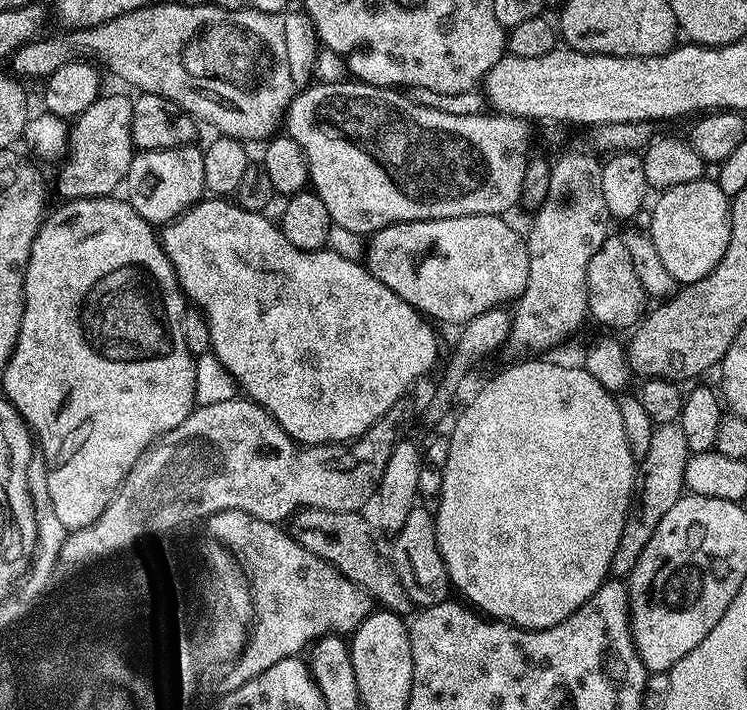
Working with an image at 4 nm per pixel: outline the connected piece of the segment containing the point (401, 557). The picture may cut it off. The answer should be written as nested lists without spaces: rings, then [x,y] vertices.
[[[417,506],[410,510],[406,522],[394,533],[391,541],[394,566],[398,570],[398,578],[402,586],[406,586],[406,594],[413,605],[429,608],[449,599],[450,581],[444,565],[442,554],[436,541],[436,517],[433,509],[428,506]]]

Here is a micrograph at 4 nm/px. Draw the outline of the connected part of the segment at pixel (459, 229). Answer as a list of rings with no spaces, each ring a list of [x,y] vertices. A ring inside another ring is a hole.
[[[498,215],[399,221],[390,226],[386,226],[382,230],[371,233],[370,239],[366,244],[366,267],[370,274],[374,274],[374,278],[378,278],[378,282],[382,282],[382,286],[390,286],[390,290],[394,290],[394,294],[398,294],[398,298],[410,302],[410,306],[414,306],[414,310],[418,310],[423,316],[428,317],[429,321],[437,322],[436,320],[441,320],[444,324],[462,326],[466,322],[470,322],[470,318],[478,318],[478,314],[486,314],[486,310],[507,305],[509,303],[507,300],[511,300],[511,302],[515,301],[526,290],[527,279],[530,276],[530,258],[527,254],[527,242],[521,233],[519,236],[504,220],[507,219],[503,215]]]

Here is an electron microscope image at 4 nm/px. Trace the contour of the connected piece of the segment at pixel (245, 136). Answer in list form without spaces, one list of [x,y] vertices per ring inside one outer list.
[[[153,2],[150,6],[123,12],[118,18],[91,28],[73,27],[72,32],[41,35],[13,52],[10,65],[17,72],[13,72],[17,77],[25,81],[44,82],[54,74],[54,70],[62,70],[62,66],[72,60],[91,57],[88,55],[93,52],[114,75],[133,84],[136,90],[158,94],[174,102],[197,121],[205,120],[210,127],[217,128],[217,133],[245,142],[264,142],[279,129],[276,128],[279,124],[281,127],[292,99],[309,87],[313,79],[312,63],[316,60],[318,37],[307,15],[292,11],[262,14],[262,10],[251,6],[242,10],[222,10],[212,2],[205,2],[202,6]]]

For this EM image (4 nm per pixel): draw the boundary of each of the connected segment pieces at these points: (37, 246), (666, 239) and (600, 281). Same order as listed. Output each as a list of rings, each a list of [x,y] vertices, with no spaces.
[[[101,198],[99,200],[70,200],[61,203],[61,208],[56,213],[45,215],[44,223],[41,224],[38,234],[32,243],[30,250],[30,258],[26,266],[26,274],[24,275],[24,313],[22,314],[22,322],[20,323],[20,333],[16,339],[16,344],[12,348],[12,355],[8,358],[8,365],[2,370],[4,376],[4,392],[3,395],[16,407],[16,412],[22,417],[24,423],[28,425],[31,435],[34,437],[35,443],[38,445],[39,455],[44,457],[44,467],[48,470],[48,489],[50,490],[50,502],[54,506],[54,514],[58,518],[61,529],[71,530],[73,528],[81,528],[89,525],[98,518],[98,514],[102,514],[102,510],[108,505],[108,499],[116,492],[116,487],[126,478],[126,474],[134,466],[134,462],[138,462],[140,457],[149,446],[156,441],[157,436],[166,434],[170,430],[174,430],[174,426],[182,426],[184,419],[192,413],[196,404],[194,398],[194,370],[196,369],[196,361],[190,354],[190,350],[186,350],[186,338],[182,338],[182,318],[186,311],[186,297],[180,291],[180,283],[176,277],[176,271],[172,268],[170,258],[164,253],[158,239],[158,232],[153,225],[142,218],[142,214],[138,214],[138,210],[134,210],[127,199],[120,198]]]
[[[712,178],[665,188],[657,196],[660,197],[652,208],[650,235],[666,270],[670,270],[680,286],[706,278],[706,274],[710,274],[710,270],[722,262],[722,254],[726,254],[726,246],[730,242],[730,197]]]
[[[609,234],[602,246],[598,247],[586,269],[586,290],[589,292],[588,313],[600,324],[609,324],[612,328],[628,328],[639,325],[645,315],[646,297],[642,290],[642,282],[638,282],[634,262],[626,245],[619,235]]]

